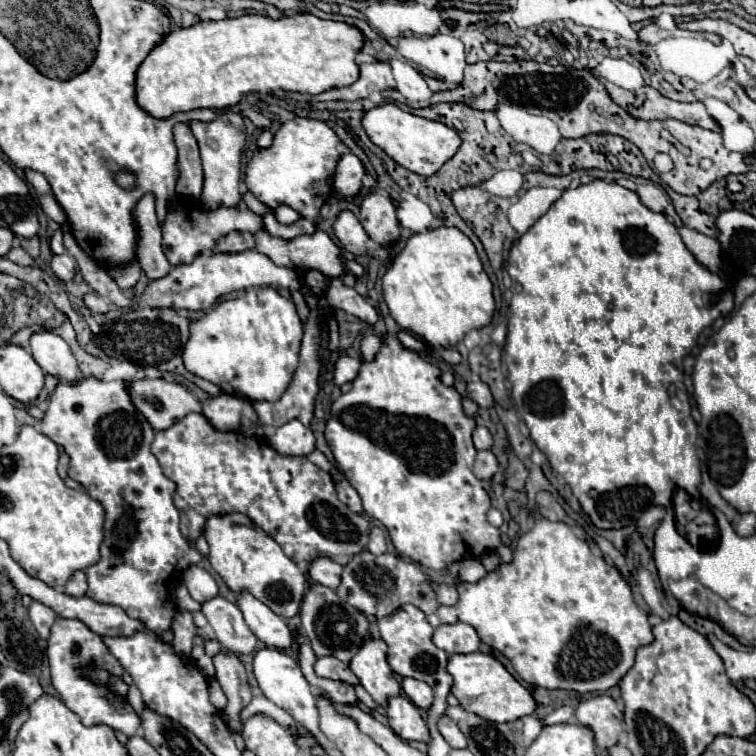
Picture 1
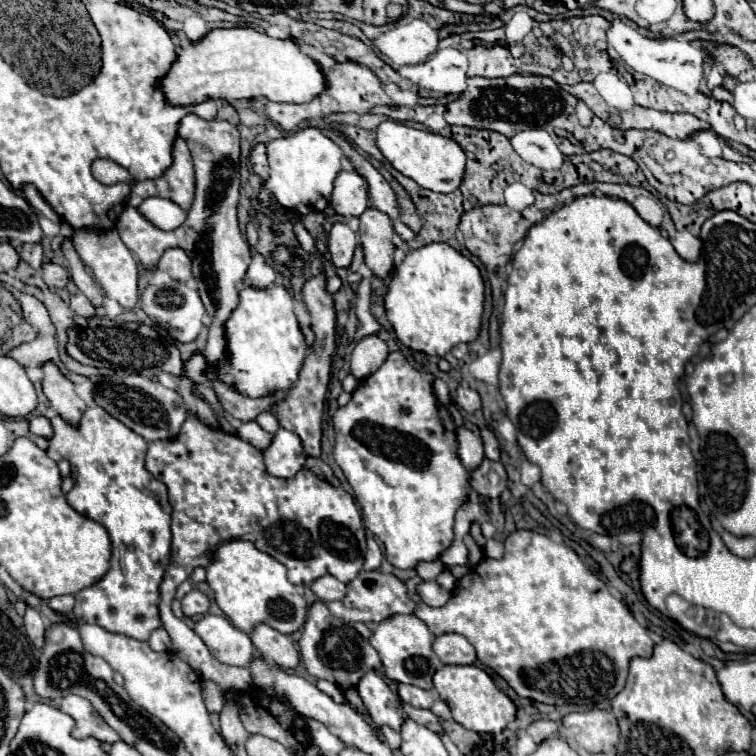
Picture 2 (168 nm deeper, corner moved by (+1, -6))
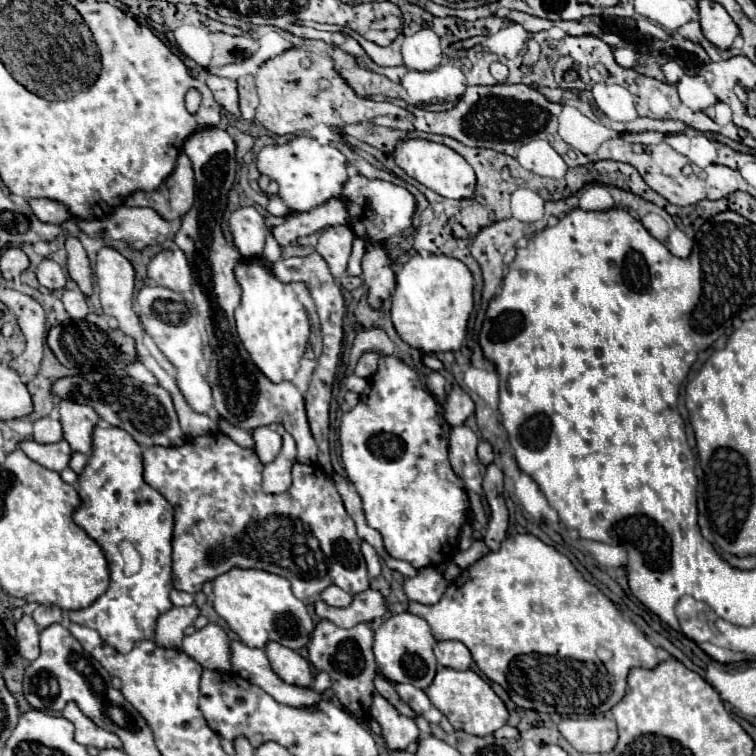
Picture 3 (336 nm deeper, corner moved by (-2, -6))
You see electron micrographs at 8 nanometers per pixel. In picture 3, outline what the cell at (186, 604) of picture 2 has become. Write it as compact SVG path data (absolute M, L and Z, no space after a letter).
M194 604L184 608L172 608L170 612L162 614L156 624L154 642L162 648L180 648L184 638L184 628L194 624L198 614L200 614L200 608Z

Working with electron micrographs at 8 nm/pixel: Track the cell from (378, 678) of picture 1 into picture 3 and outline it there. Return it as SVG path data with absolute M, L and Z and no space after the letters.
M374 694L370 716L382 726L382 738L388 748L404 750L410 742L416 742L420 730L412 718L402 716L384 696Z

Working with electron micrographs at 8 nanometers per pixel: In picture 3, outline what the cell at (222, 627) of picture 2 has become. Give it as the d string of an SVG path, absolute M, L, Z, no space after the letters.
M206 624L182 642L182 652L192 656L202 668L230 672L230 638L218 624Z

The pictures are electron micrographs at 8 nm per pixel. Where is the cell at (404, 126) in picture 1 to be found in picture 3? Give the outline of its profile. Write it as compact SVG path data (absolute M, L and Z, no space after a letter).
M404 138L398 140L394 148L394 160L410 178L418 180L420 184L438 192L444 198L460 200L460 198L470 198L474 194L474 186L476 186L474 170L458 152L454 152L444 144L424 140L424 138Z

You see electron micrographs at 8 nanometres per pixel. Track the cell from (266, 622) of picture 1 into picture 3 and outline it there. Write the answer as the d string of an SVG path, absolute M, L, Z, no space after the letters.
M270 640L270 644L266 644L264 648L272 670L288 684L298 684L298 686L308 686L312 682L312 674L310 674L310 664L306 658L302 658L298 652L294 652L292 648L286 648L274 640Z

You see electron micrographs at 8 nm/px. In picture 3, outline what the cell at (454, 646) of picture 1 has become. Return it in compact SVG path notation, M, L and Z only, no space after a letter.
M446 640L446 642L438 642L434 648L436 660L440 666L446 668L454 668L454 670L468 670L472 664L472 654L470 650L458 642L458 640Z

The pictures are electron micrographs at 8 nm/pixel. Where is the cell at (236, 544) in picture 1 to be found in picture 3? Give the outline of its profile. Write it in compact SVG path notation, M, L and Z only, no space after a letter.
M232 568L230 572L214 578L212 584L214 584L214 610L228 622L230 630L234 630L246 646L264 648L268 640L276 640L292 650L298 650L308 644L310 634L314 630L312 616L306 604L292 594L290 582L284 576L274 576L272 572L262 572L256 568Z

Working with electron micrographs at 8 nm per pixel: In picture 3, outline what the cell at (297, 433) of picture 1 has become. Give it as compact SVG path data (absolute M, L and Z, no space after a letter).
M286 432L282 436L282 450L280 454L264 466L264 480L262 488L268 494L286 492L292 484L292 466L296 462L296 444L294 438Z

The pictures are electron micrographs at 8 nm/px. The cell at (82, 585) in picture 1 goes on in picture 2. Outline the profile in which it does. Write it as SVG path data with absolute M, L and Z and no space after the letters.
M55 596L47 602L47 606L57 614L69 614L73 610L73 604L75 604L73 596Z

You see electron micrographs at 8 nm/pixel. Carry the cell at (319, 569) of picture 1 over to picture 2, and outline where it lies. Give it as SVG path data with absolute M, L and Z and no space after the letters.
M321 576L311 584L311 590L317 594L319 600L323 602L333 602L333 600L343 600L347 594L347 586L333 576Z

